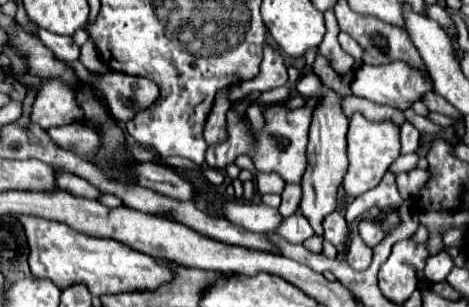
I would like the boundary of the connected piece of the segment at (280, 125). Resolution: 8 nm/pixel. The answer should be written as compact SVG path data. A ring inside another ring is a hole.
M281 103L277 105L269 105L263 109L265 113L265 127L263 131L253 137L251 131L247 131L245 123L241 121L241 117L233 111L227 113L227 131L229 131L229 139L225 143L219 143L219 145L211 145L207 149L207 155L205 155L205 161L211 165L211 167L217 167L217 169L223 169L225 165L233 163L237 155L241 153L247 153L257 171L263 171L263 173L279 173L285 183L301 183L301 177L307 169L307 155L305 155L305 149L307 149L307 133L309 133L309 123L311 123L311 113L313 109L311 107L301 107L301 109L285 109Z

